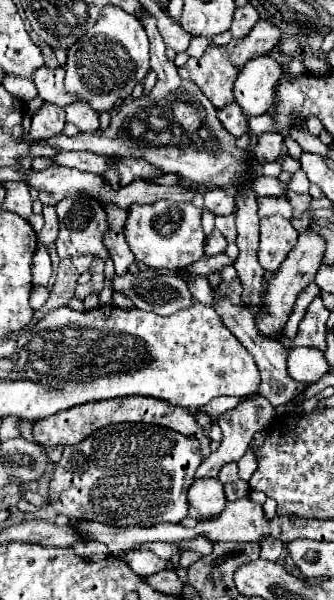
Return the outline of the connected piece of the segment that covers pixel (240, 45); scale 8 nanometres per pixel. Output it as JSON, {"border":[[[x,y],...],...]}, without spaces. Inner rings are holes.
{"border":[[[261,18],[253,30],[245,36],[245,38],[233,38],[229,44],[225,46],[217,46],[217,44],[209,44],[205,54],[201,58],[189,58],[185,62],[183,68],[179,68],[179,76],[181,78],[187,78],[191,82],[195,82],[201,92],[213,102],[215,108],[223,108],[227,104],[233,102],[233,84],[241,72],[241,68],[251,60],[251,58],[257,58],[257,56],[263,56],[263,54],[269,54],[277,44],[279,44],[279,38],[281,38],[281,30],[277,24],[271,22],[271,18]]]}

